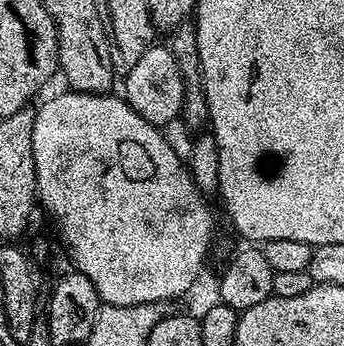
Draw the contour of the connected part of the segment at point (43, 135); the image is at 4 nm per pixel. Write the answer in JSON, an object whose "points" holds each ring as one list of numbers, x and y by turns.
{"points":[[64,91,56,97,51,97,35,113,33,123,33,159,35,160,35,191,38,204,44,209,46,216,65,217,67,219,67,237,81,237,81,241,97,241,107,243,107,249,111,247,115,253,119,253,119,259,131,259,135,261,135,281,139,277,147,277,147,303,160,303,163,298,163,277,183,277,183,285,191,289,203,264,207,261,207,252,211,249,211,236,215,233,215,217,207,206,208,198,200,193,191,177,191,170,187,168,185,161,174,153,173,147,166,142,162,132,156,126,148,123,122,96,111,97,107,93,79,93]]}

